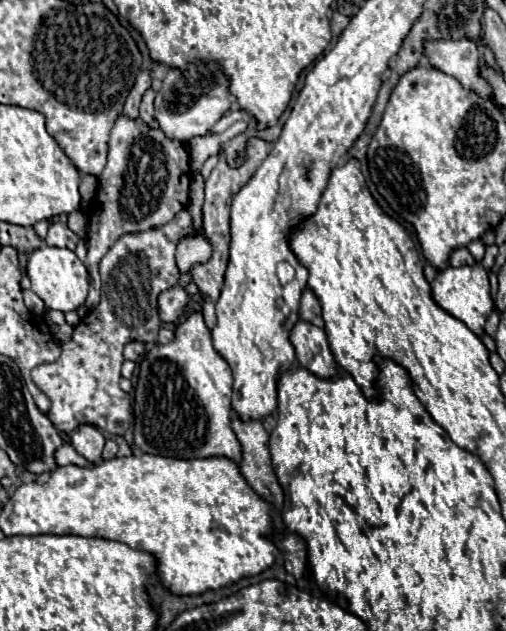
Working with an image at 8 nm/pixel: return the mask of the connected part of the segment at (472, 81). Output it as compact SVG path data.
M470 39L462 41L430 41L424 45L428 61L446 75L458 79L466 89L480 97L490 97L490 85L480 75L480 51Z

